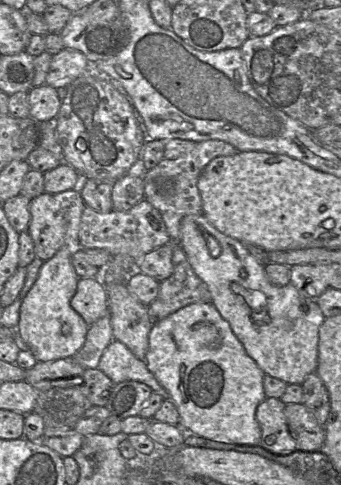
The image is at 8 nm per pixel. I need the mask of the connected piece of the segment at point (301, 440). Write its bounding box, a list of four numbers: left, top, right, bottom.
[284,403,325,452]

